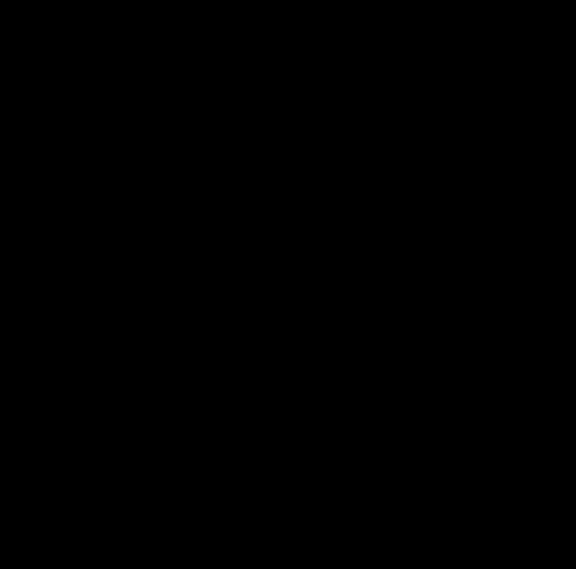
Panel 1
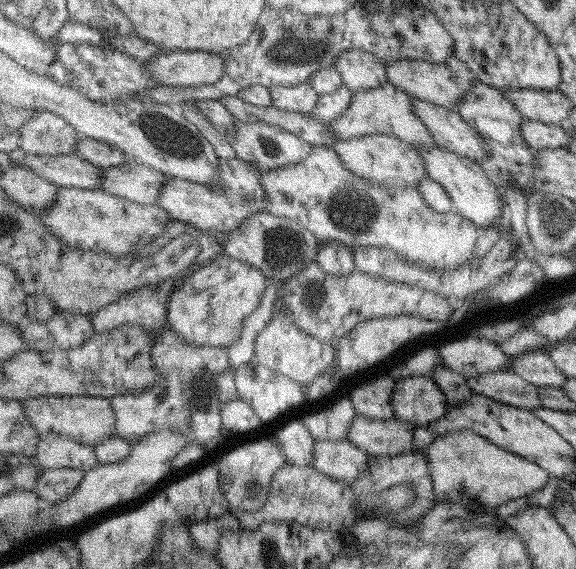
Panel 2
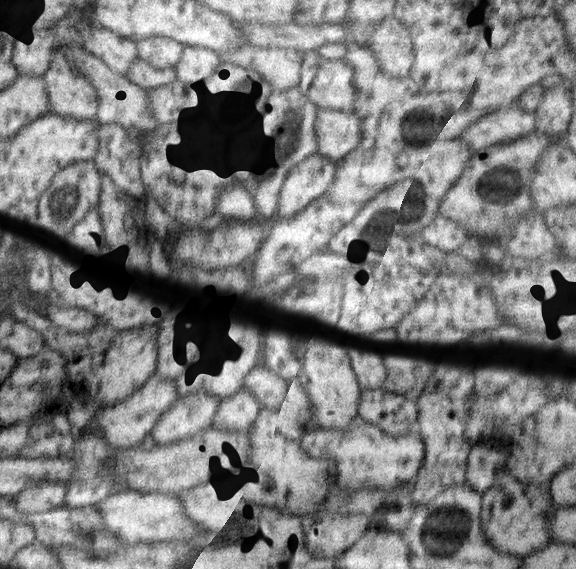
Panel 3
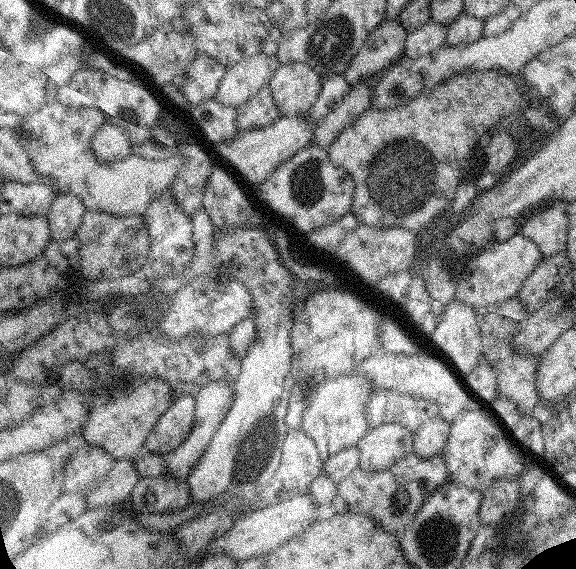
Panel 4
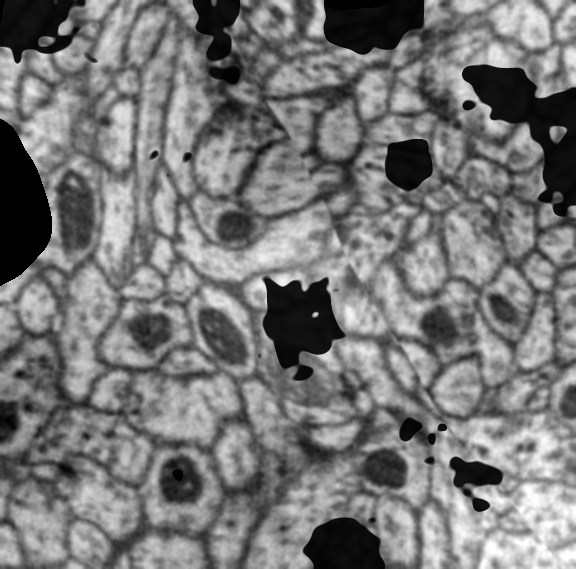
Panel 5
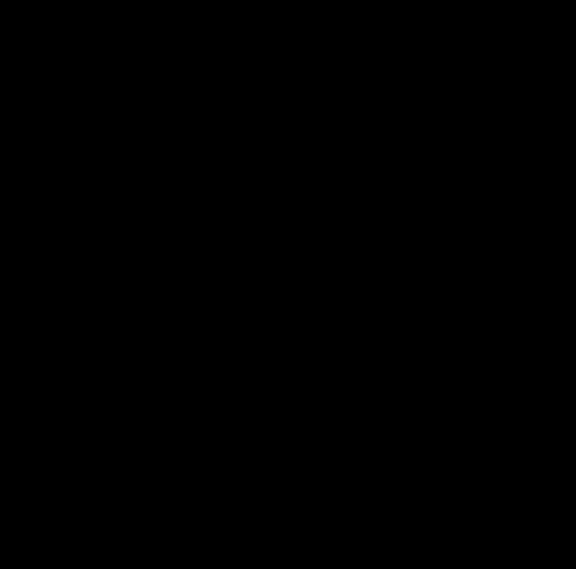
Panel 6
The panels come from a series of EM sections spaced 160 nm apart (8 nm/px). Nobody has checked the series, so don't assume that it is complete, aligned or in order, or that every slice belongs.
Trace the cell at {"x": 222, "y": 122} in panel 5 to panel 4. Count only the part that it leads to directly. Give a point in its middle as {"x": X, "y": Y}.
{"x": 293, "y": 87}

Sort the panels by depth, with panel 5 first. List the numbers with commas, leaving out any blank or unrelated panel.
5, 3, 2, 4

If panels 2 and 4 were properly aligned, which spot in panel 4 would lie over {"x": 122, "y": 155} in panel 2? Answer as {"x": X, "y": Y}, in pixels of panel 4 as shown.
{"x": 197, "y": 456}

